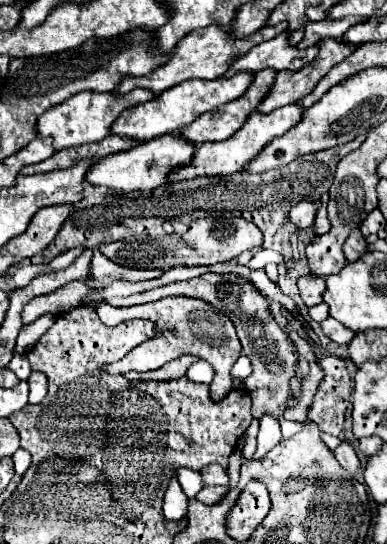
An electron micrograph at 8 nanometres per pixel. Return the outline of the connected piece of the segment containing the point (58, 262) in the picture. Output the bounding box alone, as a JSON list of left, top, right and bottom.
[48,247,84,271]

